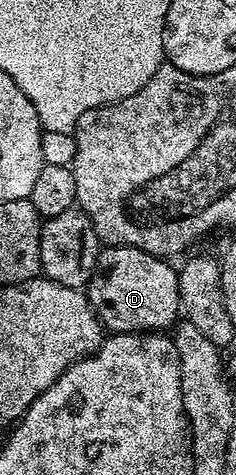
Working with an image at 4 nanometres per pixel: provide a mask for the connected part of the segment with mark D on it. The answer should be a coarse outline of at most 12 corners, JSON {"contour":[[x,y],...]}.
{"contour":[[103,247],[89,302],[114,334],[173,329],[173,263]]}

